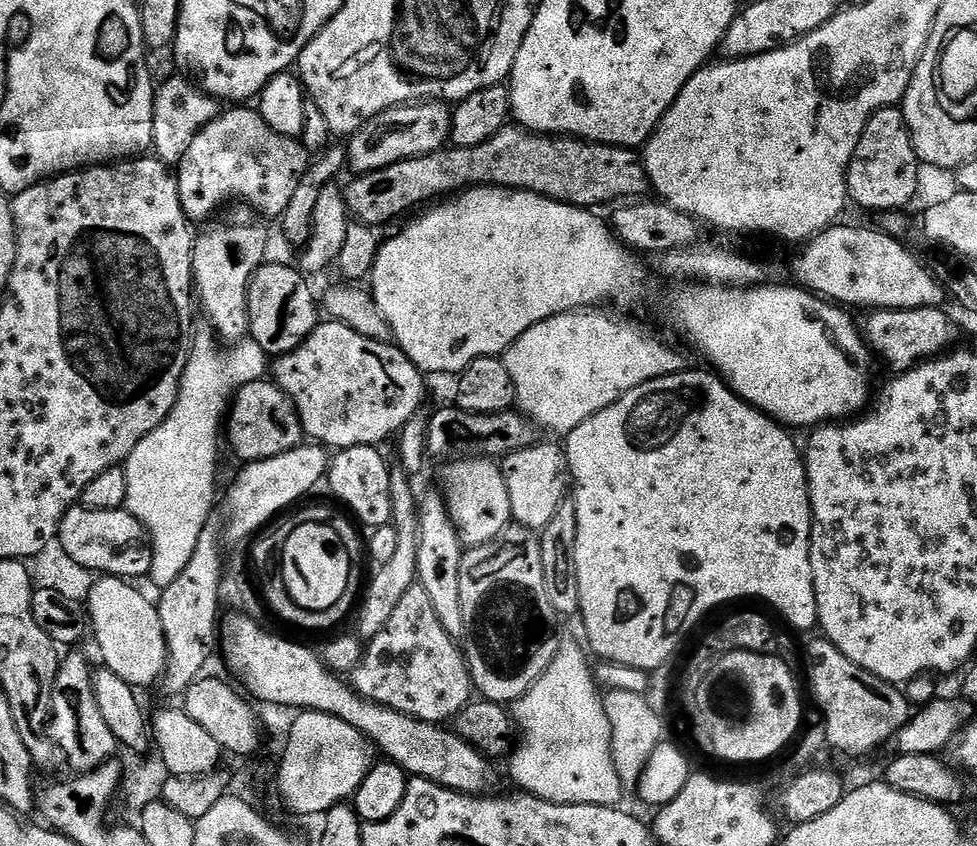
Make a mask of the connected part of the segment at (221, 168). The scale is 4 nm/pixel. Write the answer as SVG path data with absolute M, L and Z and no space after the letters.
M248 106L229 108L232 109L221 111L193 138L175 169L182 210L189 221L208 222L223 204L245 200L254 211L279 218L290 206L290 197L298 191L298 182L302 182L310 163L310 153L297 137L270 130L259 111L251 112Z

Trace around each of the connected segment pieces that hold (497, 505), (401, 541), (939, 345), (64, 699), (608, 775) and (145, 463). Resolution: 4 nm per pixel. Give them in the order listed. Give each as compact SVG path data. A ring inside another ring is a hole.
M469 458L453 460L441 468L439 487L461 541L468 546L483 546L497 540L513 523L503 467L492 458Z
M393 467L390 474L392 527L397 535L398 547L391 561L377 569L378 574L370 584L366 604L360 614L358 630L356 630L357 635L364 640L372 639L381 632L382 626L390 620L390 616L394 614L394 609L401 602L403 595L410 586L417 583L417 554L420 541L418 496L417 493L414 494L411 486L413 483L402 467Z
M882 308L872 310L862 323L864 343L868 345L873 357L881 356L893 369L893 373L907 372L909 368L939 356L959 338L956 324L940 308L915 308L914 310L894 310Z
M72 650L72 652L63 657L60 661L60 669L58 670L58 674L56 675L56 681L54 682L54 698L52 699L52 726L51 726L51 733L52 737L54 738L54 742L60 748L60 753L64 755L64 759L66 761L67 767L73 768L73 773L76 774L83 774L86 772L93 772L95 768L98 766L102 766L107 760L113 759L117 755L118 752L118 745L116 739L114 738L114 734L110 734L110 726L106 726L106 718L102 718L102 710L98 710L98 702L96 701L96 693L94 691L94 668L91 668L88 665L88 660L86 657L83 656L82 653L76 652L80 650Z
M561 639L554 662L550 662L548 669L540 675L538 682L534 682L534 686L530 686L527 694L511 705L510 719L518 739L507 761L508 772L521 793L536 796L540 800L555 804L616 806L621 803L620 795L626 792L626 788L620 783L612 761L612 731L606 718L602 692L596 689L596 680L588 665L589 653L581 648L572 640Z
M197 331L192 341L192 352L188 355L188 365L182 374L180 393L174 402L174 410L170 410L166 422L162 422L162 426L158 426L158 430L146 434L146 438L142 438L142 442L138 442L138 446L134 446L134 450L123 465L123 470L126 474L126 498L128 499L126 511L134 518L138 518L138 522L142 522L142 526L148 532L148 539L152 541L152 571L150 573L150 580L157 584L157 589L162 590L166 586L170 586L170 582L174 582L174 578L178 578L178 574L182 574L182 570L186 570L186 565L190 563L190 558L194 558L194 548L198 546L198 538L204 532L205 526L213 519L212 507L215 504L217 507L218 504L218 496L216 500L216 455L220 452L220 444L222 448L222 425L225 423L226 413L230 408L230 398L235 397L237 388L246 386L249 380L265 379L269 368L270 357L268 353L256 347L251 338L239 341L231 350L225 350L222 347L221 341L211 331Z

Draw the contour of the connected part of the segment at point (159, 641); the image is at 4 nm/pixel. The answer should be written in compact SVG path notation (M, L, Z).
M104 576L86 595L86 607L90 617L90 628L96 632L96 644L100 647L100 656L103 667L109 668L118 678L122 678L133 689L148 688L152 683L159 681L164 675L165 668L168 667L168 647L166 638L162 630L162 618L160 617L159 607L152 604L136 588L131 588L127 579L118 576Z

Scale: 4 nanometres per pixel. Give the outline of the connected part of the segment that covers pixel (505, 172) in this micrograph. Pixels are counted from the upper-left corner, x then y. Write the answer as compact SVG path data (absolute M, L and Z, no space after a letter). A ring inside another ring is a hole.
M512 122L498 130L494 138L486 138L482 146L445 146L425 156L394 162L394 166L351 178L343 189L347 214L373 230L380 230L383 224L398 219L411 208L419 209L437 198L448 198L477 186L515 188L517 192L533 192L548 200L589 210L599 209L599 204L612 206L617 202L635 201L650 188L639 151L613 144L594 144L574 136L537 134Z

